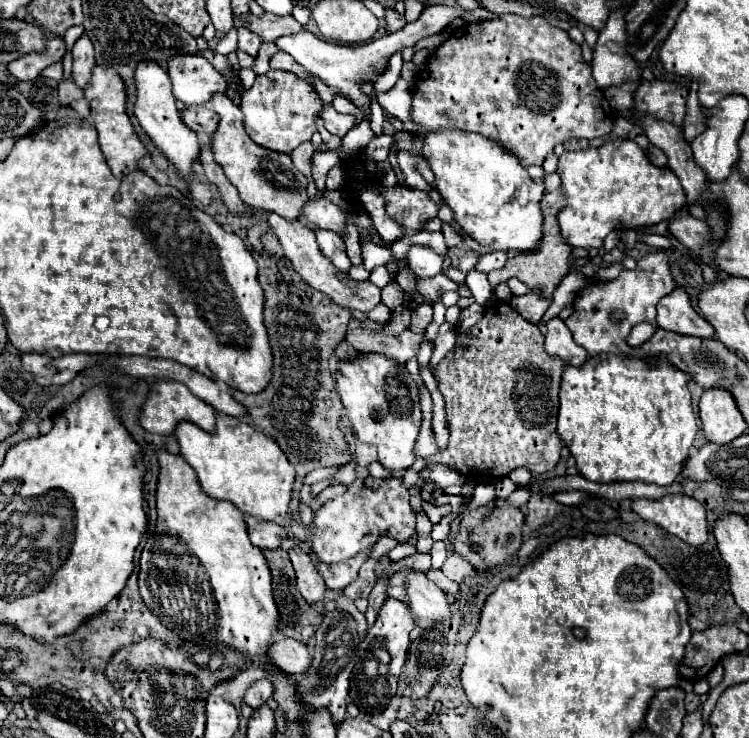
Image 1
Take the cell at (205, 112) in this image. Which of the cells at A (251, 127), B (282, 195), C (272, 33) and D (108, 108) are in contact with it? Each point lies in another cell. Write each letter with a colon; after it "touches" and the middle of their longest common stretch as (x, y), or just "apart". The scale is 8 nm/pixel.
A: apart
B: touches (216, 115)
C: apart
D: apart

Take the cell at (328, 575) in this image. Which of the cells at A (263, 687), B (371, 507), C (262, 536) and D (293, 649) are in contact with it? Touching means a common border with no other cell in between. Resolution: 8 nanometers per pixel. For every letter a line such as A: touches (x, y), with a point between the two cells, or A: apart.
A: apart
B: touches (339, 561)
C: apart
D: apart

